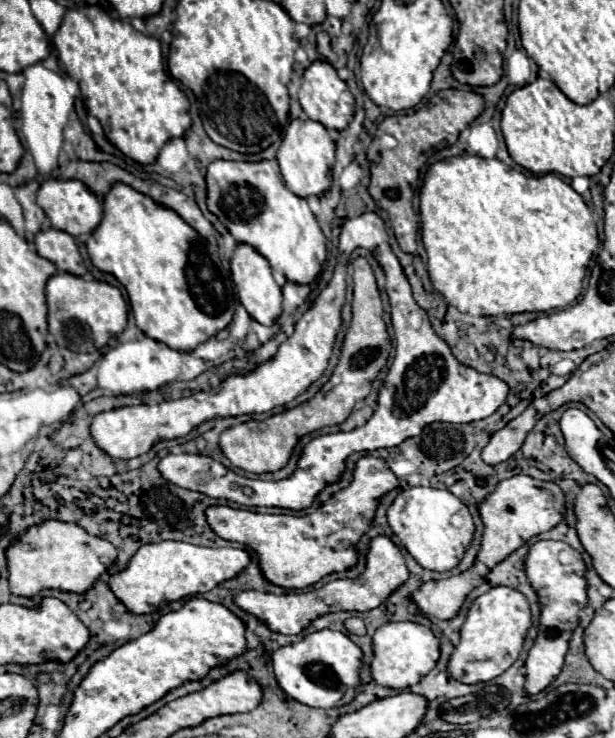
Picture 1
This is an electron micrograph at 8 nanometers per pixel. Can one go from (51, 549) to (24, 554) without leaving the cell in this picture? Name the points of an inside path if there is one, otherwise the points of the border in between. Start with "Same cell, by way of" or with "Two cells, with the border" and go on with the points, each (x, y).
Same cell, by way of (37, 554)

